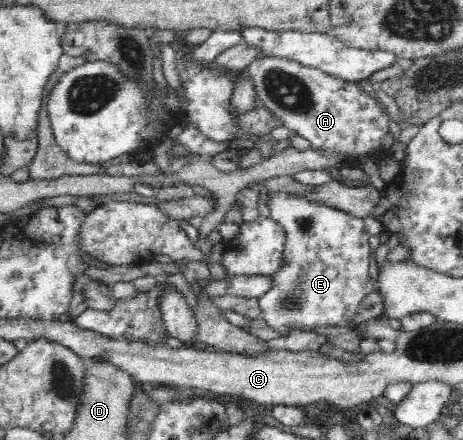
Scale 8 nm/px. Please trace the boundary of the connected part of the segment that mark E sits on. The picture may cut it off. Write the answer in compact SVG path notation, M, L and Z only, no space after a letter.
M271 192L268 208L270 217L287 231L285 266L271 276L275 279L275 288L263 294L258 302L268 326L277 330L281 336L287 336L289 332L308 331L316 326L347 325L354 317L362 298L373 292L377 285L368 273L373 239L365 229L364 218L289 192Z

